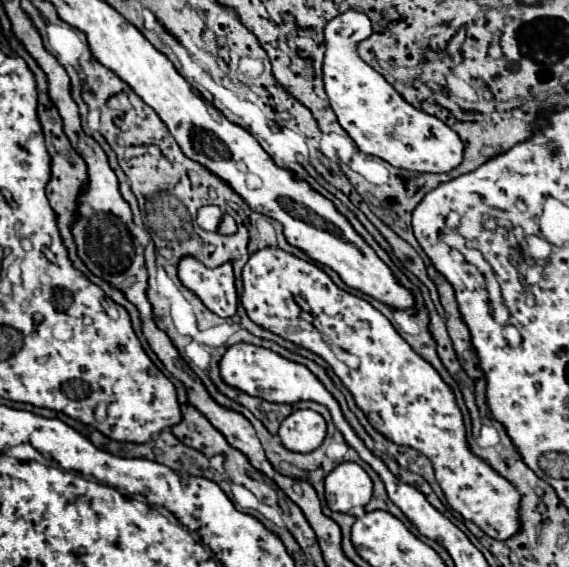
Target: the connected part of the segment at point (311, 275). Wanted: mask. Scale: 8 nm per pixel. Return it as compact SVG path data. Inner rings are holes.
M273 247L251 255L243 269L243 289L241 303L251 321L321 355L353 393L355 403L379 433L397 445L421 451L433 463L437 483L457 513L499 541L513 537L521 529L521 495L487 461L469 449L463 413L455 403L455 393L447 391L447 383L435 367L411 349L381 311L339 289L315 263ZM295 295L307 299L311 313L295 303ZM313 321L319 321L319 327ZM337 347L357 355L359 369L351 369L339 361L333 351ZM373 413L379 419L373 419Z

